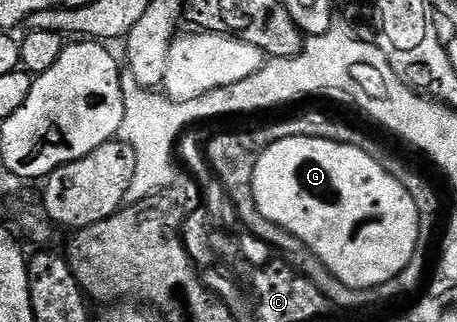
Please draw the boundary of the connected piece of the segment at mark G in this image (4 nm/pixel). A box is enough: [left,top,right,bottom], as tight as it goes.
[254,136,418,290]

